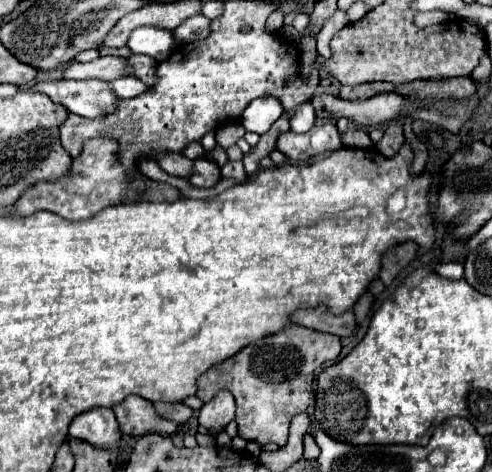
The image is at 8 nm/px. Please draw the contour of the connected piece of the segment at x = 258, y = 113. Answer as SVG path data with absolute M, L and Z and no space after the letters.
M265 96L259 100L253 100L241 114L241 124L245 126L247 132L257 132L257 134L265 134L271 124L283 114L283 106L281 102L277 102L277 98Z

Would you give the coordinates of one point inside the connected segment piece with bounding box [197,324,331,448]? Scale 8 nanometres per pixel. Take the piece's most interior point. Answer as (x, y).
(271, 380)

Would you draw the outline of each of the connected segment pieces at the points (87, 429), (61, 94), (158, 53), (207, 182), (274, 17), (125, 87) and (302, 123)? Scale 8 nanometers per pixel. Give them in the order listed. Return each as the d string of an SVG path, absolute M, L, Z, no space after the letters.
M93 408L79 414L69 426L69 436L103 450L117 448L121 442L121 430L111 408Z
M39 80L33 90L47 94L55 104L83 118L103 118L117 110L119 96L105 80Z
M141 26L135 28L131 32L131 38L127 42L127 46L135 52L135 54L147 54L151 58L155 58L157 62L163 62L171 56L173 52L173 32L157 28L157 26Z
M205 156L193 160L193 172L189 176L191 186L195 186L195 188L213 188L219 180L221 180L219 166L213 160L209 160Z
M275 10L267 19L266 27L267 29L275 33L280 28L283 27L284 13L281 10Z
M129 76L129 78L121 78L121 80L113 80L111 82L111 88L117 94L135 94L135 96L139 96L143 92L143 88L147 88L147 84L143 84L135 76Z
M303 102L301 106L295 108L293 116L291 116L291 130L293 132L307 132L315 126L317 116L315 116L315 108L311 106L311 102Z

